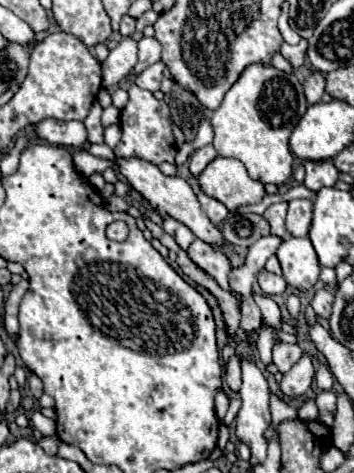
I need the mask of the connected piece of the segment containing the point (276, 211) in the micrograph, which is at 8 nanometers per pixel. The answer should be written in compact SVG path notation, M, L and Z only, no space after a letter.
M274 203L264 211L264 219L268 219L272 233L280 235L282 239L288 237L288 231L284 227L284 219L286 219L286 211L288 211L288 203Z

